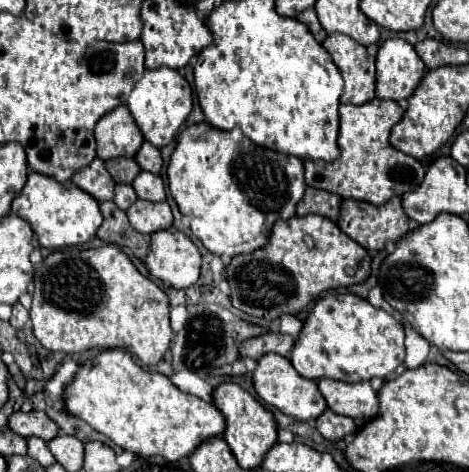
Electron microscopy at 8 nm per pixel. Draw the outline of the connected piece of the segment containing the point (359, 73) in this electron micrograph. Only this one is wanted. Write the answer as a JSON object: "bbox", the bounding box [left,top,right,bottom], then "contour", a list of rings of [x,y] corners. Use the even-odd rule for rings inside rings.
{"bbox":[322,33,376,105],"contour":[[[332,33],[322,45],[344,75],[346,91],[340,101],[350,105],[364,105],[372,101],[376,97],[376,55],[342,33]]]}

